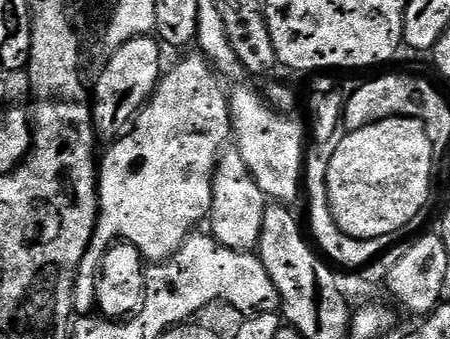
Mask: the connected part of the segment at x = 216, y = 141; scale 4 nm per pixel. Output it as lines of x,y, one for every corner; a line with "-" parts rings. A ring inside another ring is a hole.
202,54
194,55
195,56
185,57
176,68
168,67
166,71
164,71
158,86
155,88
155,92
151,95
151,99
148,100
146,106
139,111
139,116
135,119
135,124
132,126
128,136
122,136
119,140
114,141
114,143
108,147
111,149
109,149
104,156
102,153
101,163
97,168
97,175
99,177
99,219
95,221
95,233
93,234
91,244
87,248
87,253
81,262
79,273
75,279
73,302
75,303
76,313
91,314
96,311
96,296
98,294
100,268
108,250
111,249
116,241
120,240
130,243
140,252
144,261
149,262
149,260
155,260
151,262
167,262
174,257
175,251
186,242
188,236
192,235
193,230
198,229
195,227
197,227
202,220
204,223
204,221
208,219
211,211
211,199
213,198
213,186
215,185
215,170
218,168
220,159
224,155
225,149
228,147
228,145
226,146
227,140
229,144
233,136
231,102
228,89
226,87
223,89
224,81
221,79
219,73
215,71
211,61

